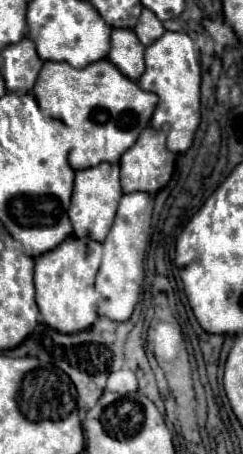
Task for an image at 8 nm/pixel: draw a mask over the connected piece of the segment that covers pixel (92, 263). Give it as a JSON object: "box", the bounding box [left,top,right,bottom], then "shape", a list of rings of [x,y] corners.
{"box":[34,237,102,333],"shape":[[[68,237],[42,257],[34,260],[35,301],[41,320],[60,333],[78,333],[88,329],[98,319],[98,295],[94,277],[102,259],[102,243],[90,239]]]}

